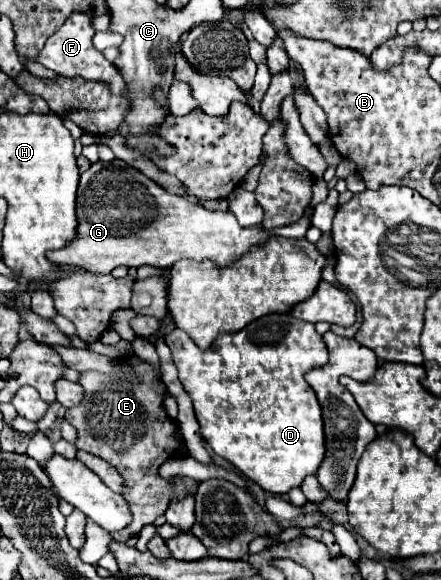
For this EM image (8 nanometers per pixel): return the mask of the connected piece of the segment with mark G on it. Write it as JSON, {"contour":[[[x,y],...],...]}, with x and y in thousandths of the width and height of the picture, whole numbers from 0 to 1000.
{"contour":[[[213,281],[200,295],[181,302],[177,319],[177,343],[172,343],[172,374],[177,374],[177,409],[159,416],[159,422],[104,436],[109,450],[136,460],[181,460],[204,471],[245,474],[259,460],[358,460],[376,464],[408,447],[481,447],[494,457],[512,457],[549,443],[571,422],[594,422],[608,405],[594,391],[544,391],[535,374],[517,364],[472,364],[458,353],[422,340],[404,340],[367,326],[358,316],[322,302],[304,288],[245,288],[240,281]]]}

